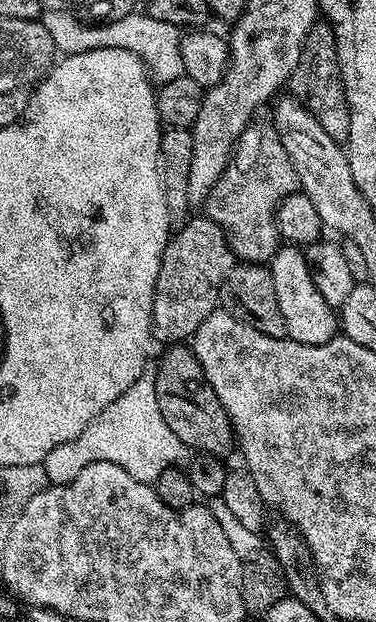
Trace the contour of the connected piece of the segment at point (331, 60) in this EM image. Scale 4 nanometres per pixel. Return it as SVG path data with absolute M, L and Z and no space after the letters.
M318 21L306 35L302 53L298 57L298 65L294 65L291 87L291 98L297 99L312 114L314 121L318 121L318 125L322 125L322 129L330 133L330 137L334 137L337 141L347 140L350 133L350 109L338 65L338 45L331 23Z

